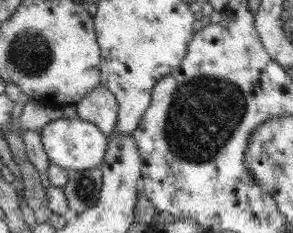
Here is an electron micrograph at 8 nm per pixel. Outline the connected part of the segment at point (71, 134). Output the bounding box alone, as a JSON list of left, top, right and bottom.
[40,118,109,170]

